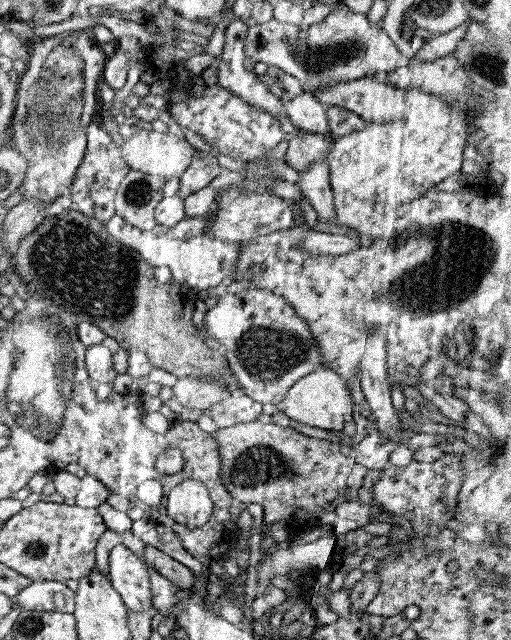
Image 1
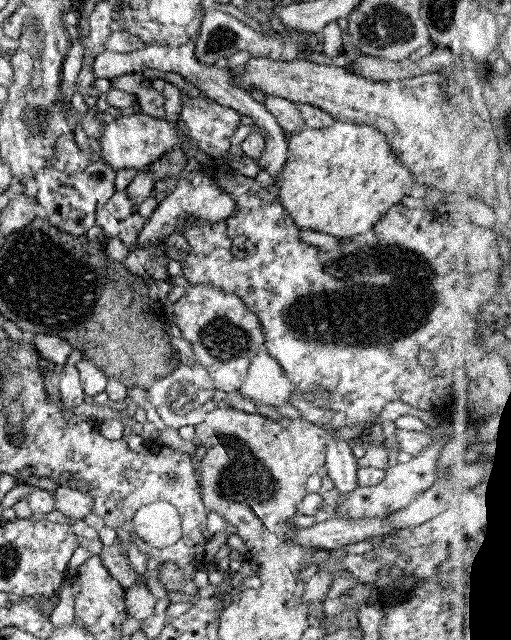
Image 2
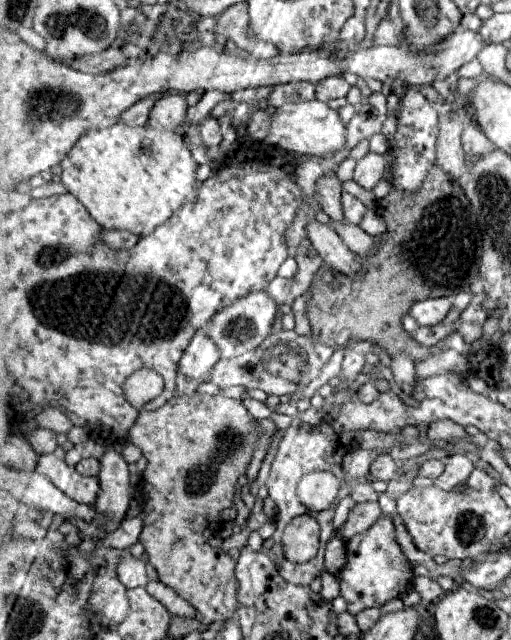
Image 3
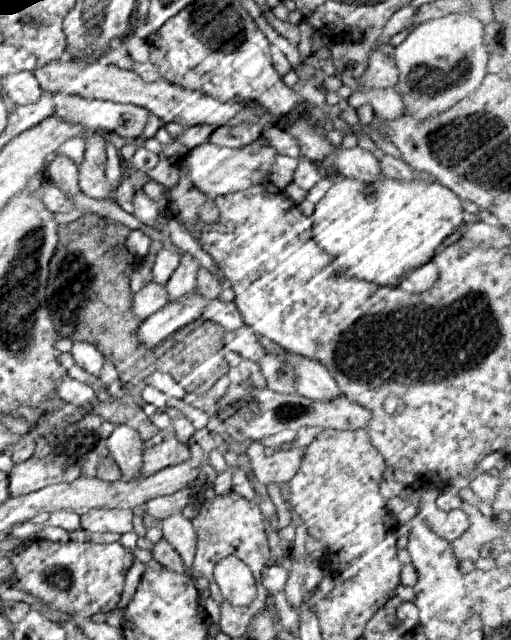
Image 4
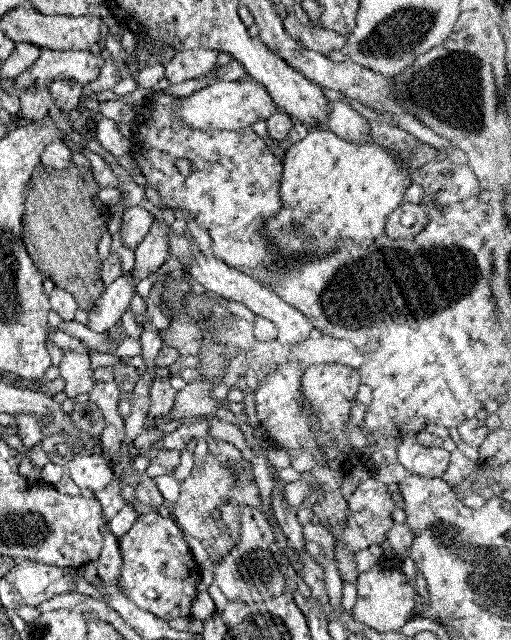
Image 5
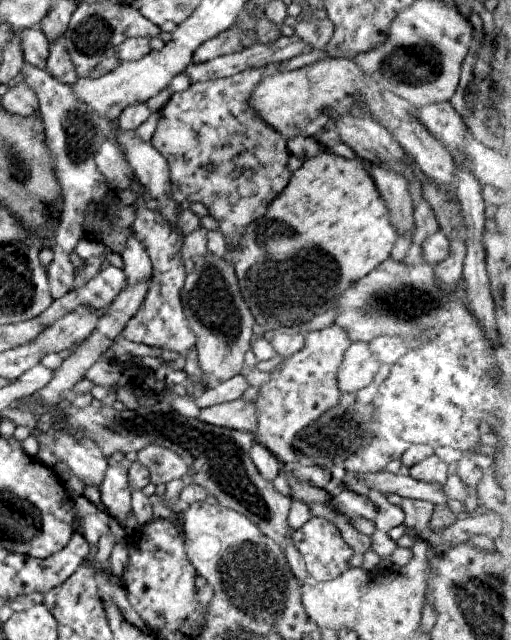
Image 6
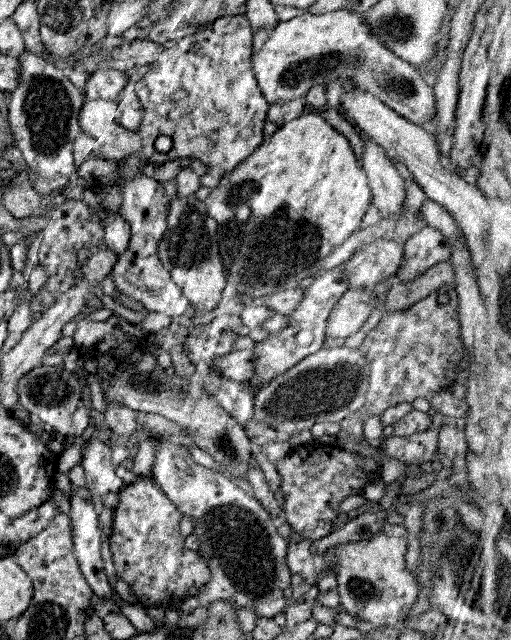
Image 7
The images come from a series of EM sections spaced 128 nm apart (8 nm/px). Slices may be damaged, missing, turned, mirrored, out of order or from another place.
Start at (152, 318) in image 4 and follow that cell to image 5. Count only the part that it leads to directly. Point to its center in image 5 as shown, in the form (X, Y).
(115, 302)

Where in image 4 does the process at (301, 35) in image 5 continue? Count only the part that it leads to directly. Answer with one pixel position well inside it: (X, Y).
(387, 104)

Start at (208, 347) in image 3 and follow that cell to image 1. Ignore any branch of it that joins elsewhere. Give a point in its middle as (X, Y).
(321, 399)

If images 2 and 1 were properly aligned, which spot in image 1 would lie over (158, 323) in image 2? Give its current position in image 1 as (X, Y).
(189, 304)

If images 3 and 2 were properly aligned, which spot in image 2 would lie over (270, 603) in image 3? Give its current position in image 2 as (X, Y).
(203, 638)

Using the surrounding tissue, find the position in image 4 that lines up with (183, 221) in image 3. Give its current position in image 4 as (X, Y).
(338, 264)

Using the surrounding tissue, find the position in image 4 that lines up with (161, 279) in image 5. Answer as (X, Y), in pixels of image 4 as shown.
(183, 330)

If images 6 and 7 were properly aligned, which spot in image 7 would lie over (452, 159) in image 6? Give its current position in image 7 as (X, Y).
(435, 119)

